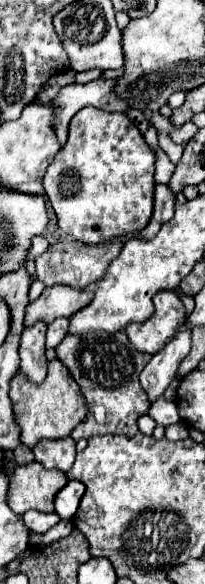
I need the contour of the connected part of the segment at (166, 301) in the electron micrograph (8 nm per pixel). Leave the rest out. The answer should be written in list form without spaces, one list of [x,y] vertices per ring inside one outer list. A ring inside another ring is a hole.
[[[161,290],[153,296],[155,312],[149,320],[141,324],[129,324],[125,328],[129,342],[139,350],[147,354],[159,352],[163,342],[171,340],[175,336],[175,328],[187,318],[183,300],[173,290]]]

